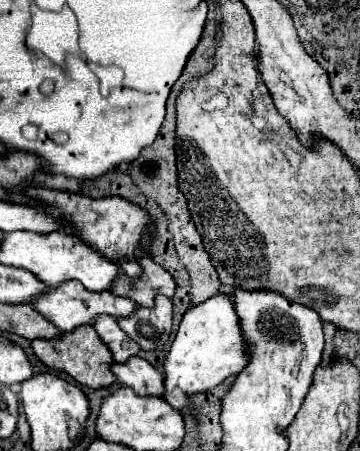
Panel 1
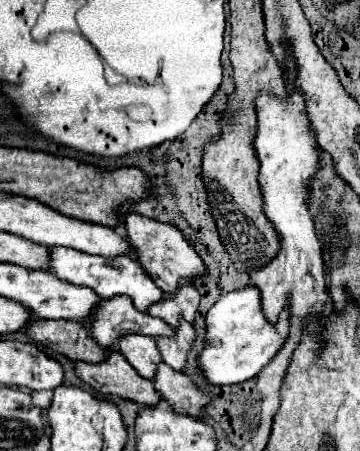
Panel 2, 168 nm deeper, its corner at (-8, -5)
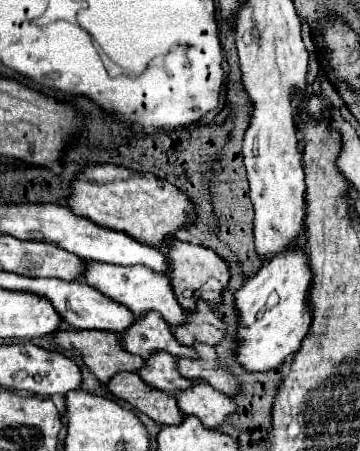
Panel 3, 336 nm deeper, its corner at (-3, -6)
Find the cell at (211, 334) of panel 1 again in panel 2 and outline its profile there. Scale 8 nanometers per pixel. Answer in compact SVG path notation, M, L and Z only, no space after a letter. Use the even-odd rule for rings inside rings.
M242 288L220 296L206 314L206 344L198 354L198 370L212 386L230 386L254 378L282 348L288 336L288 310L280 314L276 326L268 324L260 310L260 294L256 288Z

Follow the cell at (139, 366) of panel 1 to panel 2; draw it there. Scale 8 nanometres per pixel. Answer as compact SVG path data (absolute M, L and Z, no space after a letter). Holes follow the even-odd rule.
M164 362L158 366L156 376L152 378L156 392L174 408L174 414L198 416L200 408L210 402L210 396L200 392L190 378L182 372L166 366Z

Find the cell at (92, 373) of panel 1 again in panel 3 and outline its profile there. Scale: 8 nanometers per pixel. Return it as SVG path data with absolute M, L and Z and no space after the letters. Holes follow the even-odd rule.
M137 373L115 375L107 389L115 397L149 415L159 425L179 425L185 417L185 413L177 407L177 399L171 393L163 393L155 387L149 387Z

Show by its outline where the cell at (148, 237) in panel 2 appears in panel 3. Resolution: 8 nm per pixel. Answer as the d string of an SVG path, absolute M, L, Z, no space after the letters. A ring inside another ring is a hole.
M169 239L167 247L169 247L167 257L171 263L169 279L173 283L173 291L175 291L175 297L179 299L179 305L187 311L195 311L195 305L199 299L211 305L219 303L223 297L223 289L229 285L229 279L231 279L229 263L223 261L213 249L203 249L201 245Z

